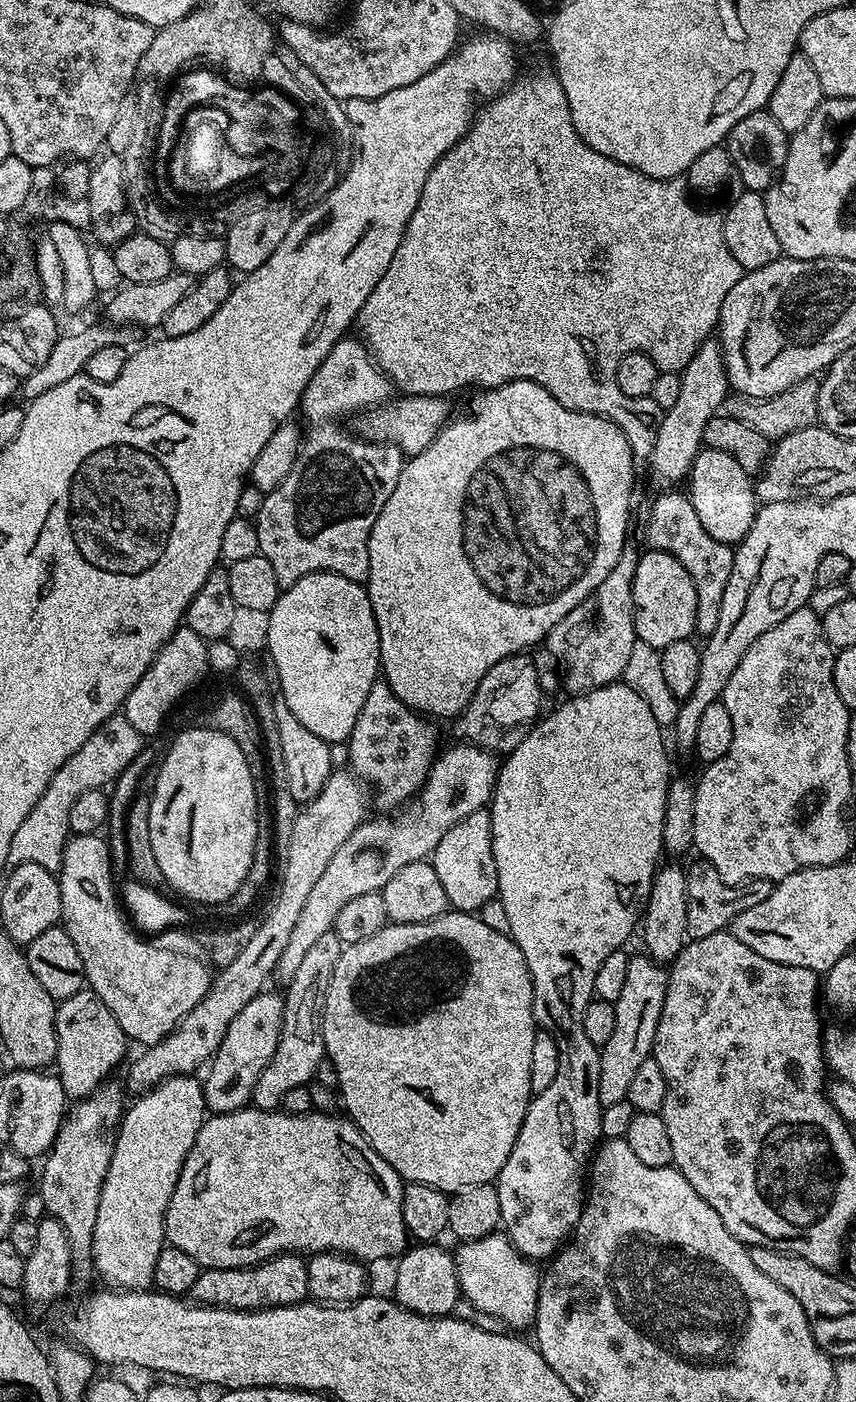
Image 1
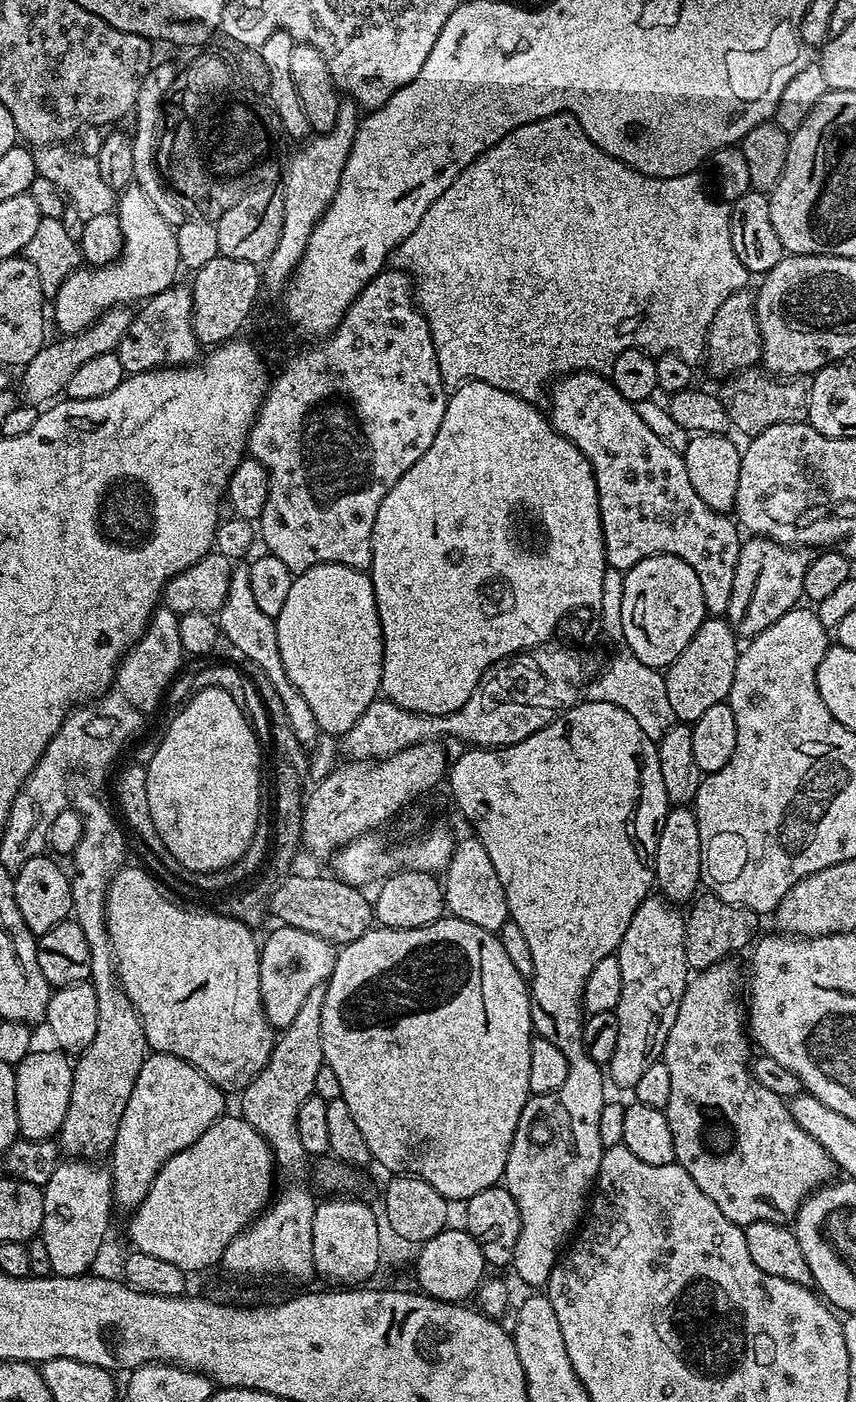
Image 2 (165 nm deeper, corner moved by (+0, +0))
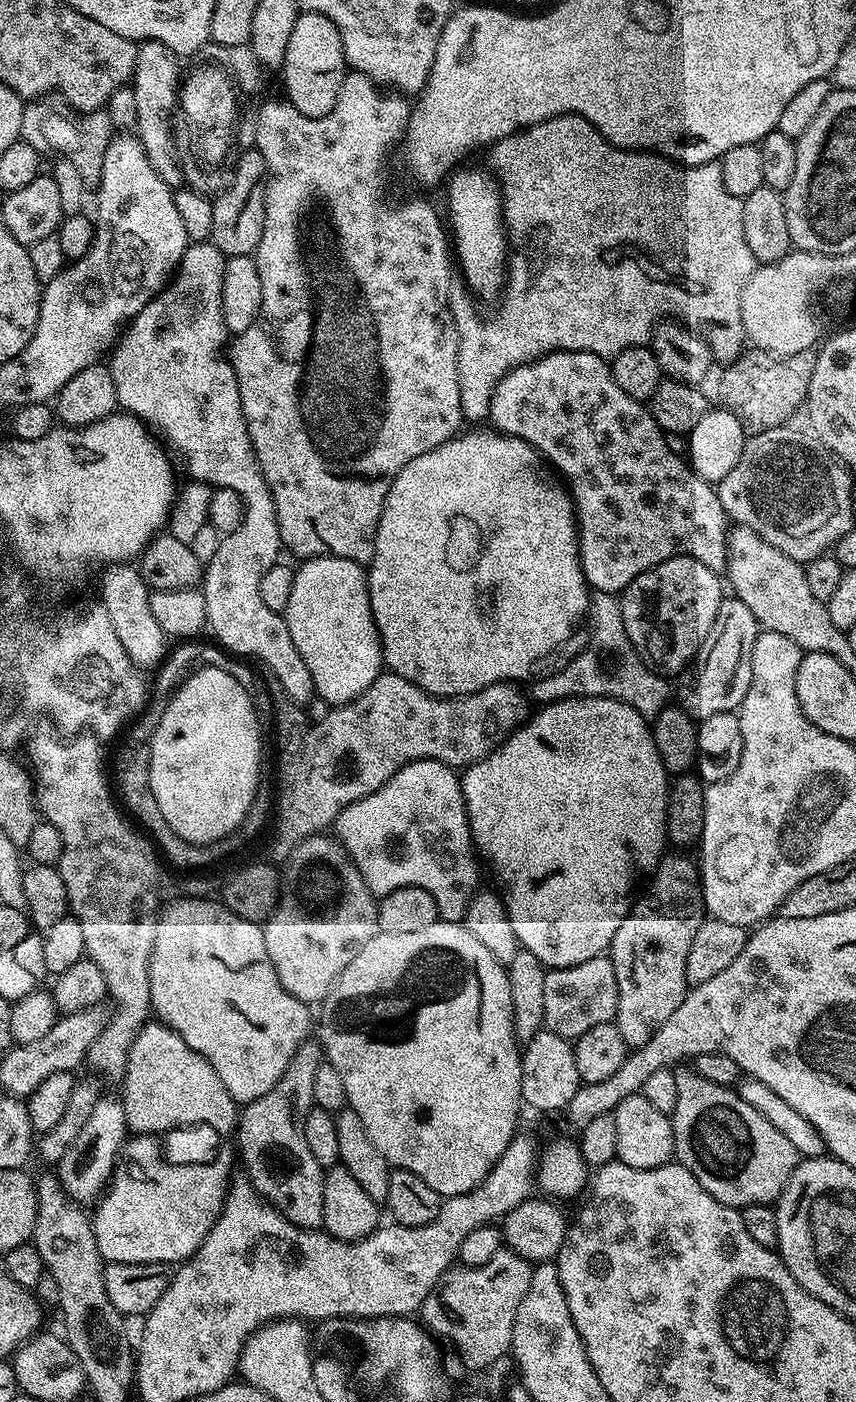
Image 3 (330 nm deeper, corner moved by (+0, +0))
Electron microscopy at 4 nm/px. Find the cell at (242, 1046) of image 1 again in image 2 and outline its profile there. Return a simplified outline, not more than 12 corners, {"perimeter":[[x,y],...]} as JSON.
{"perimeter":[[276,926],[260,944],[260,997],[273,1029],[332,976],[337,949]]}

